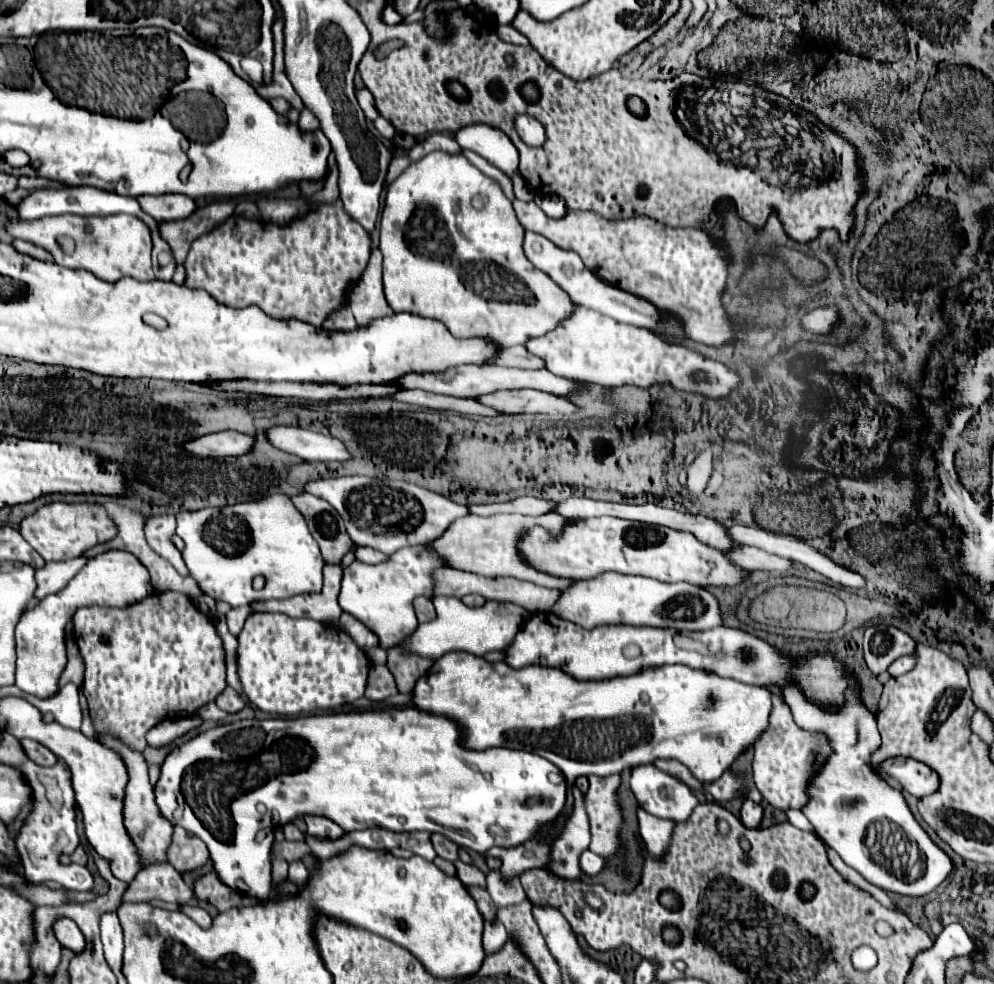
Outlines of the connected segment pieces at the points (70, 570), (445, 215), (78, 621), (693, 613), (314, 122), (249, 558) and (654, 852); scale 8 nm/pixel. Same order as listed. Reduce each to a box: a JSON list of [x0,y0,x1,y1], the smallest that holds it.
[[36,556,86,598],[380,150,578,348],[72,590,226,752],[552,574,724,630],[298,106,320,132],[176,494,324,608],[638,810,676,860]]

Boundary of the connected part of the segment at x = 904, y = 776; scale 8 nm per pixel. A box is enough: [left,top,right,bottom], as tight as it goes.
[880,758,940,798]

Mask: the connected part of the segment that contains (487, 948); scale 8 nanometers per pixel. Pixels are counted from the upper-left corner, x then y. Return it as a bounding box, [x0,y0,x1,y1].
[484,920,508,954]

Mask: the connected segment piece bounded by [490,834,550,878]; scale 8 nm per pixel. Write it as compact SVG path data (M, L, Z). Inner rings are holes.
M540 834L528 840L526 844L510 848L510 850L490 848L490 856L502 858L500 870L504 878L520 876L524 870L530 870L530 868L546 868L550 864L548 852L550 852L550 840L540 842Z

